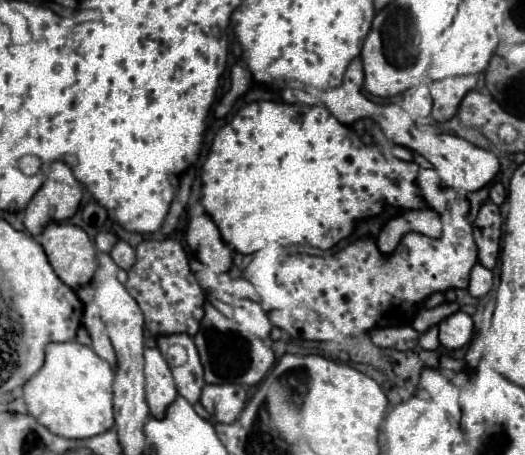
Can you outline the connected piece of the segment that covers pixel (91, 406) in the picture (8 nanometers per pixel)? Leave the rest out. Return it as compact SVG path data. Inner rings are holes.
M51 342L51 344L45 348L45 364L43 364L43 368L23 386L23 400L25 400L25 404L27 404L29 414L31 414L33 418L37 418L37 420L39 420L45 428L49 428L53 434L59 434L59 436L63 436L63 438L91 438L91 436L97 436L97 434L101 434L101 432L113 428L113 409L115 419L115 406L113 406L113 396L115 396L115 394L113 394L115 370L117 370L117 366L111 368L109 362L107 362L107 360L101 360L89 346L83 346L83 344L79 344L79 342Z

